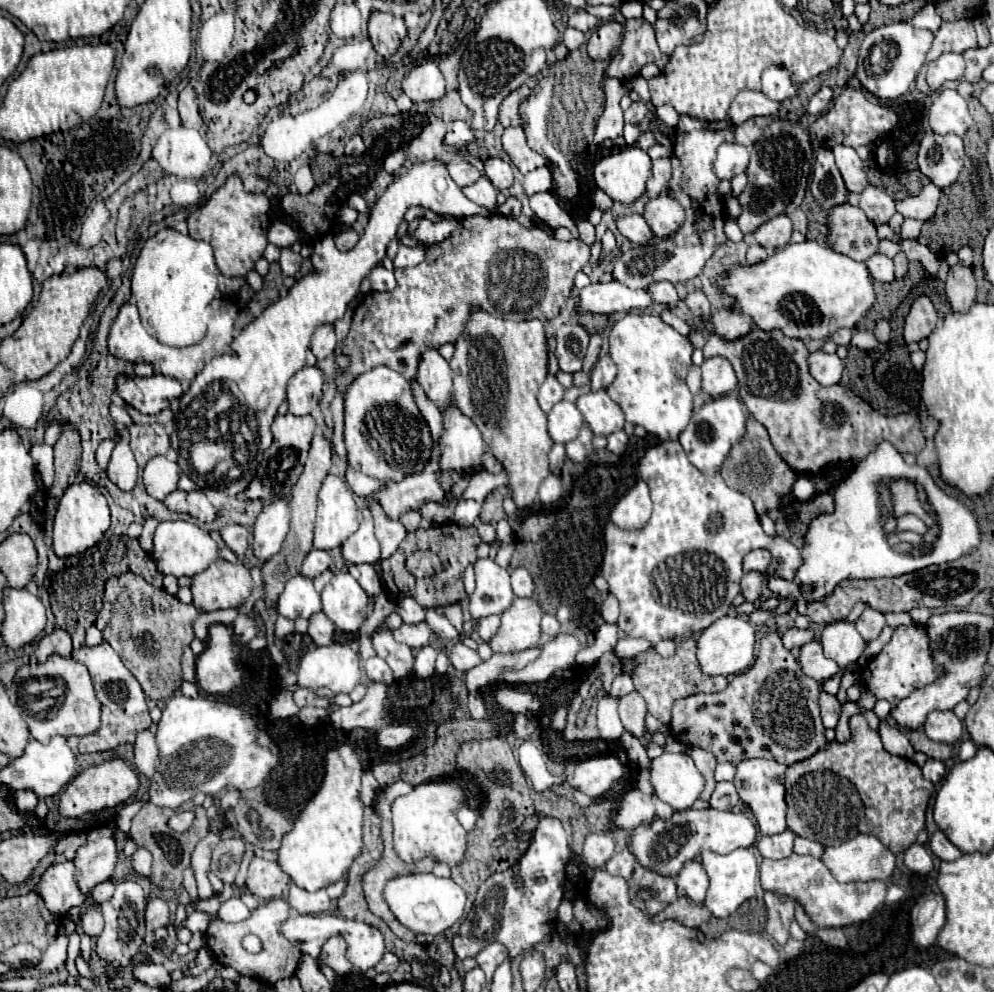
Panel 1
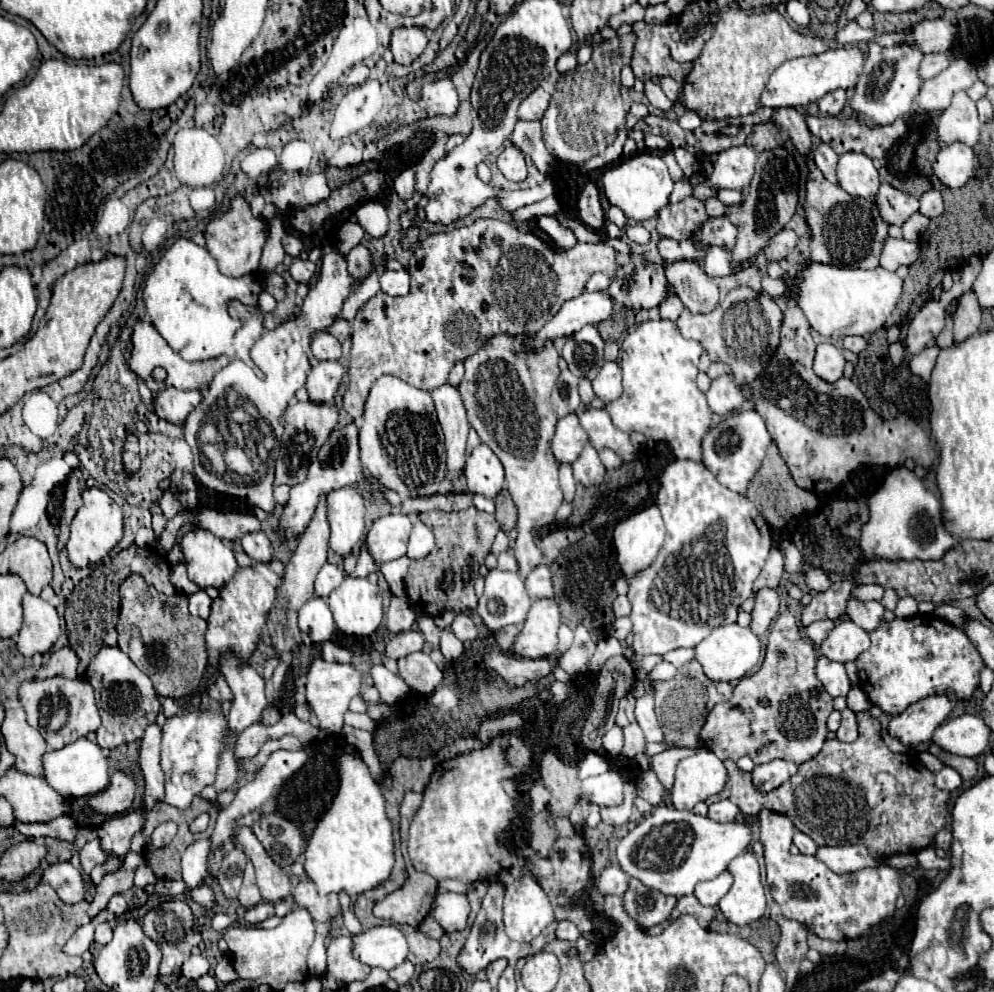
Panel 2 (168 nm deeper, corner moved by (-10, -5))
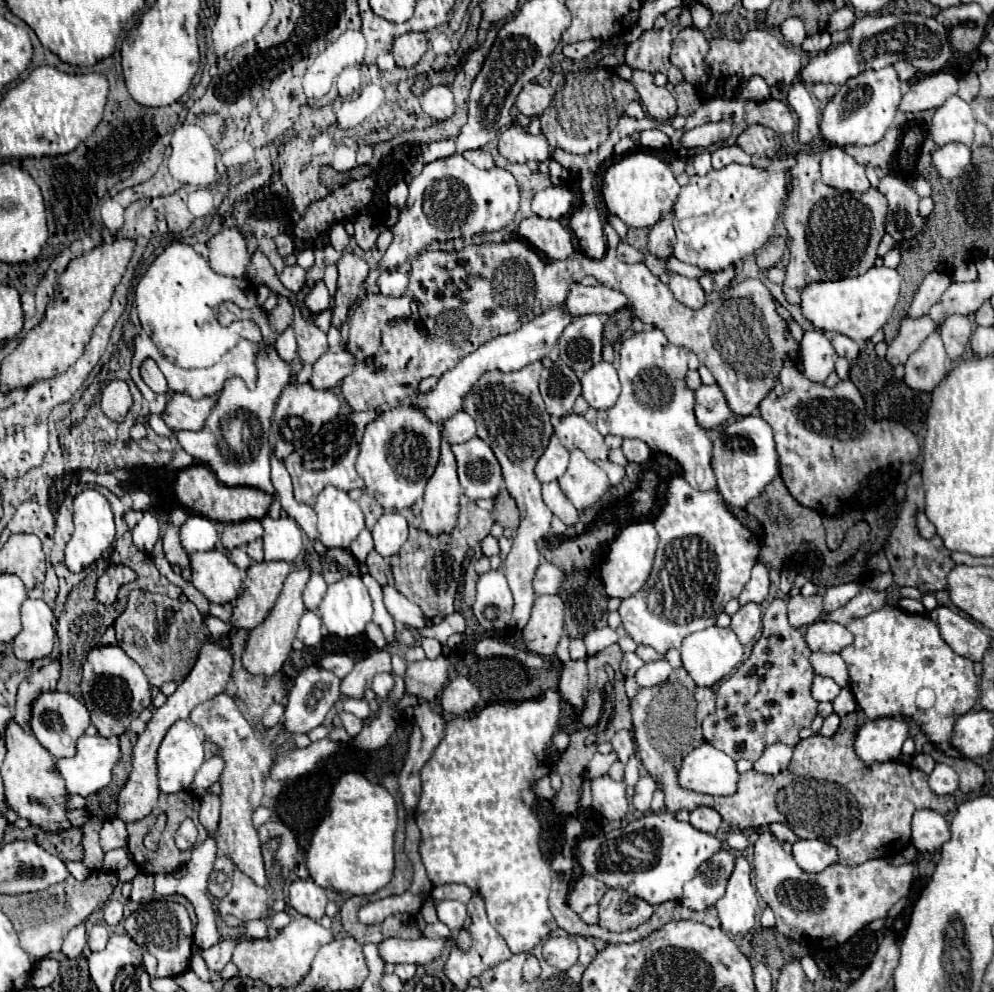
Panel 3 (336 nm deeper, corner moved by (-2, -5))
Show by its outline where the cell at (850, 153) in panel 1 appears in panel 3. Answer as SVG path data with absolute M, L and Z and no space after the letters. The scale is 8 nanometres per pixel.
M828 147L822 153L822 181L840 191L864 193L870 189L866 171L844 149Z

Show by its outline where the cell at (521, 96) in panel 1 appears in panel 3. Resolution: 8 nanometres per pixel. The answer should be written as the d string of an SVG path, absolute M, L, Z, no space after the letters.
M528 83L524 85L524 89L520 91L518 99L516 99L516 107L524 113L524 115L530 115L530 117L536 117L536 115L542 115L548 105L552 101L552 93L548 89L544 89L542 85L538 83Z

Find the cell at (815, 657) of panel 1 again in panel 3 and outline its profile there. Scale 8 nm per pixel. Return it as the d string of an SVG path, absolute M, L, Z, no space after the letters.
M820 675L814 677L812 697L816 701L834 701L838 693L840 693L840 687L830 677L820 677Z

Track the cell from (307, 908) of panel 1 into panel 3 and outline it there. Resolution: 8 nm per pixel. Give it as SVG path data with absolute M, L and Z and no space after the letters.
M298 879L290 885L290 905L298 913L314 921L320 921L326 903L328 903L326 891L320 889L312 879Z

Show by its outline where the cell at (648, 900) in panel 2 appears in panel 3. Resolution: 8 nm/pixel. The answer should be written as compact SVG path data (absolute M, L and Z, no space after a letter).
M608 889L606 895L600 899L598 907L600 907L598 925L618 933L636 929L654 913L652 905L624 893L622 889Z

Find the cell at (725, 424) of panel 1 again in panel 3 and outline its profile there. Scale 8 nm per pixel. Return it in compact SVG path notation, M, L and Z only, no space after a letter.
M748 415L738 421L726 423L720 429L708 433L714 445L712 467L718 481L718 491L726 503L736 507L746 507L748 501L758 497L764 487L780 475L780 463L774 443L772 427L760 415Z

